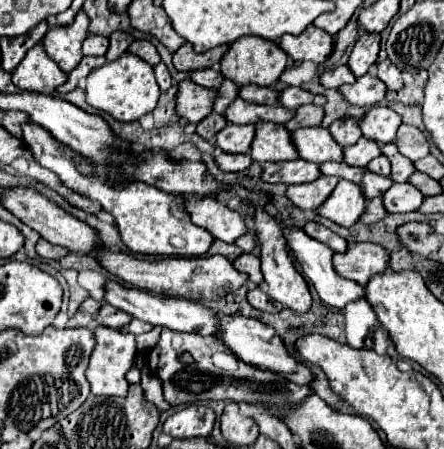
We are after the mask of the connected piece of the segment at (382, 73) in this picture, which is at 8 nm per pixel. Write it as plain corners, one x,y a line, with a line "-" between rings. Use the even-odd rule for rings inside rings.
389,59
377,63
377,77
387,85
387,89
401,89
403,87
403,77
401,77
401,71
395,69
395,65
391,65

